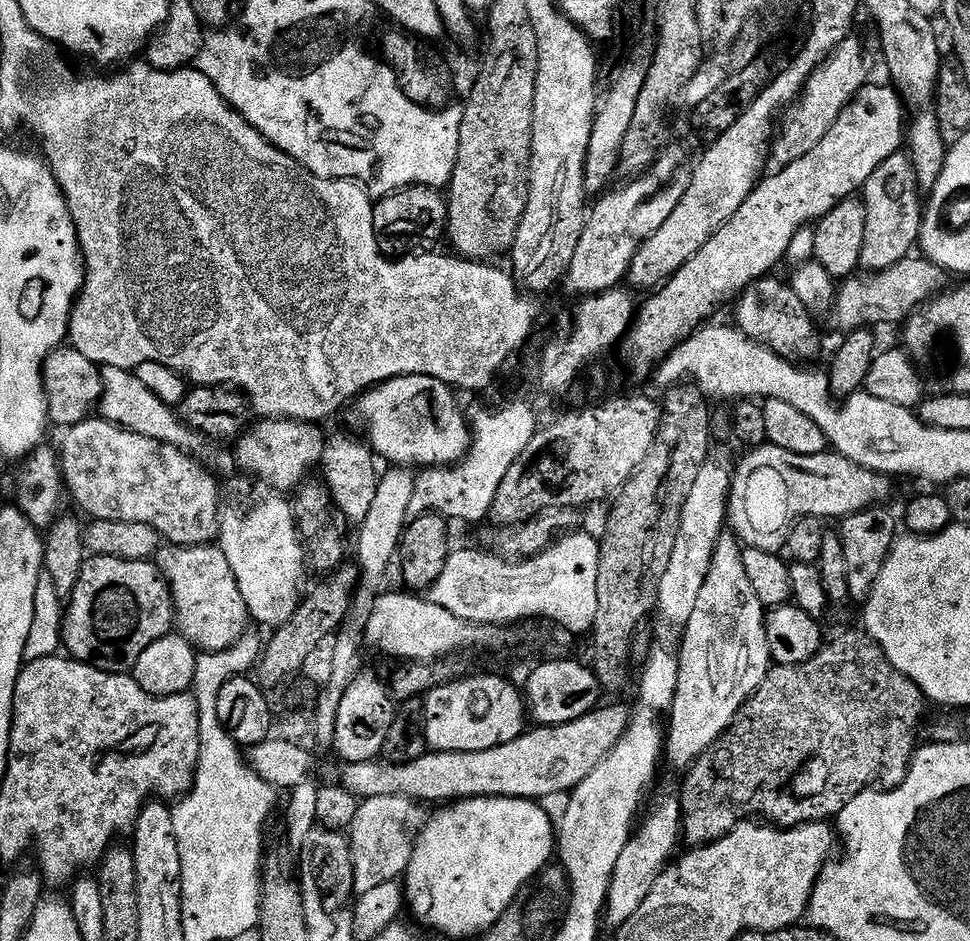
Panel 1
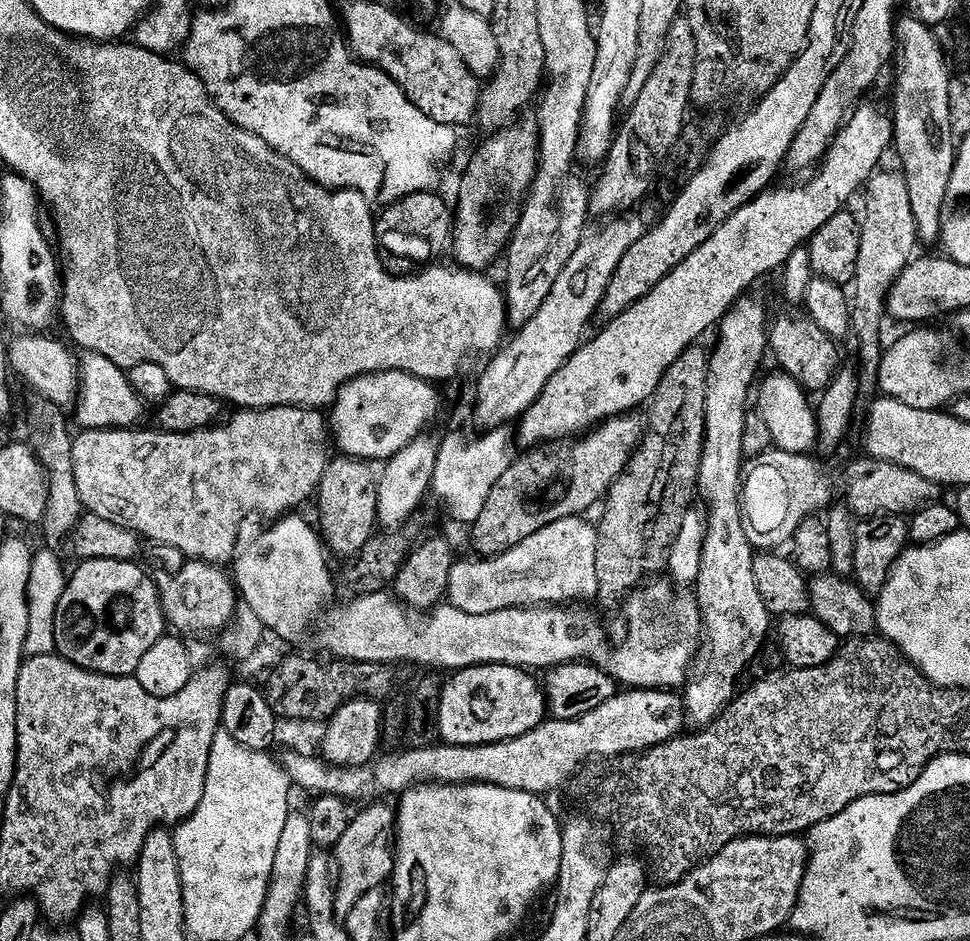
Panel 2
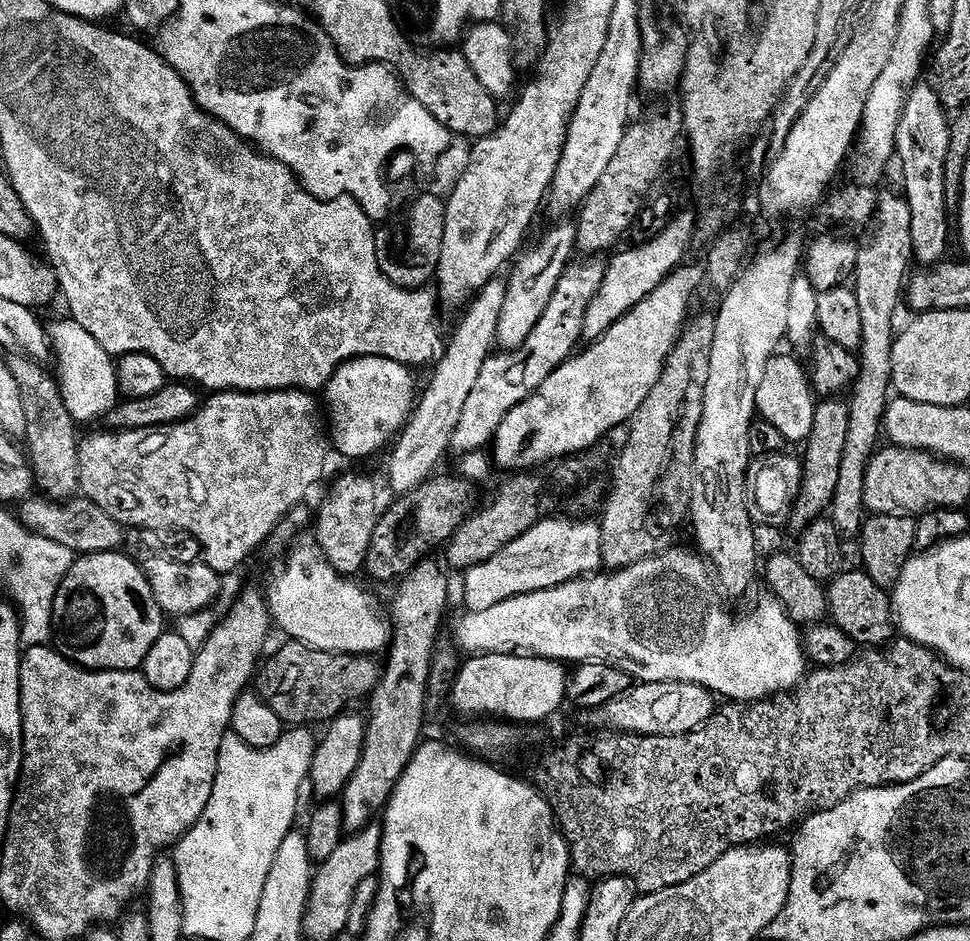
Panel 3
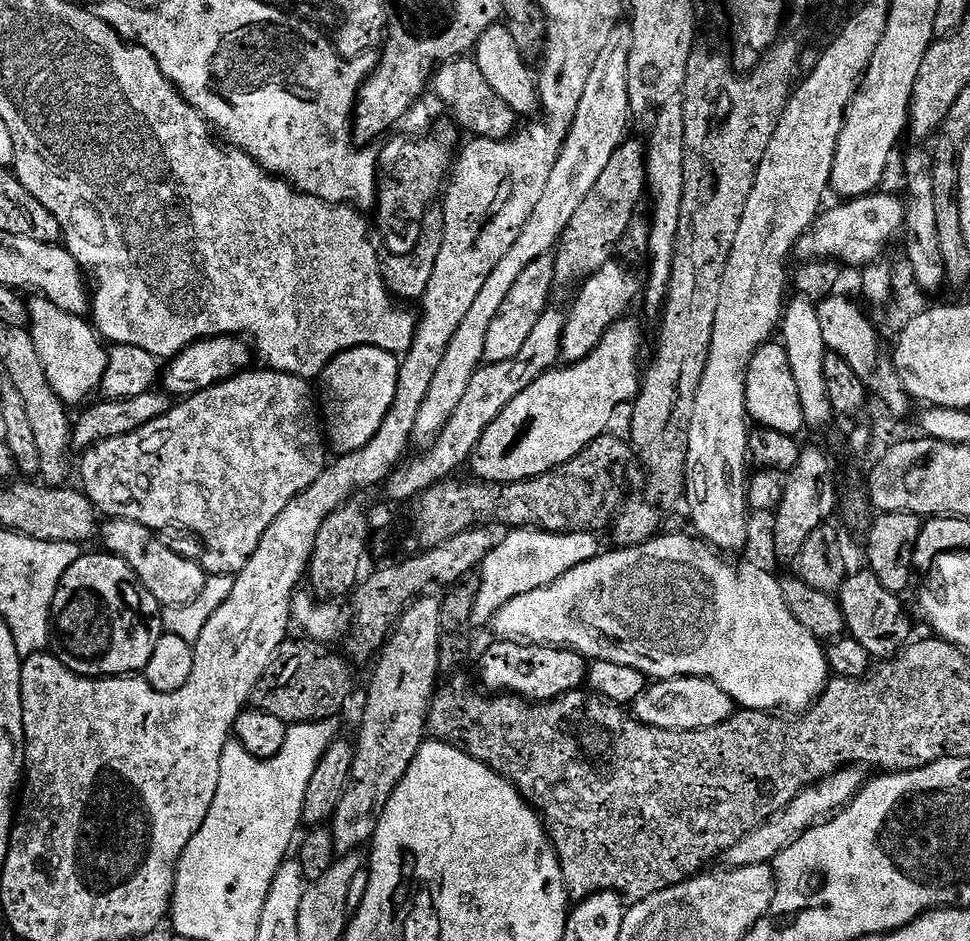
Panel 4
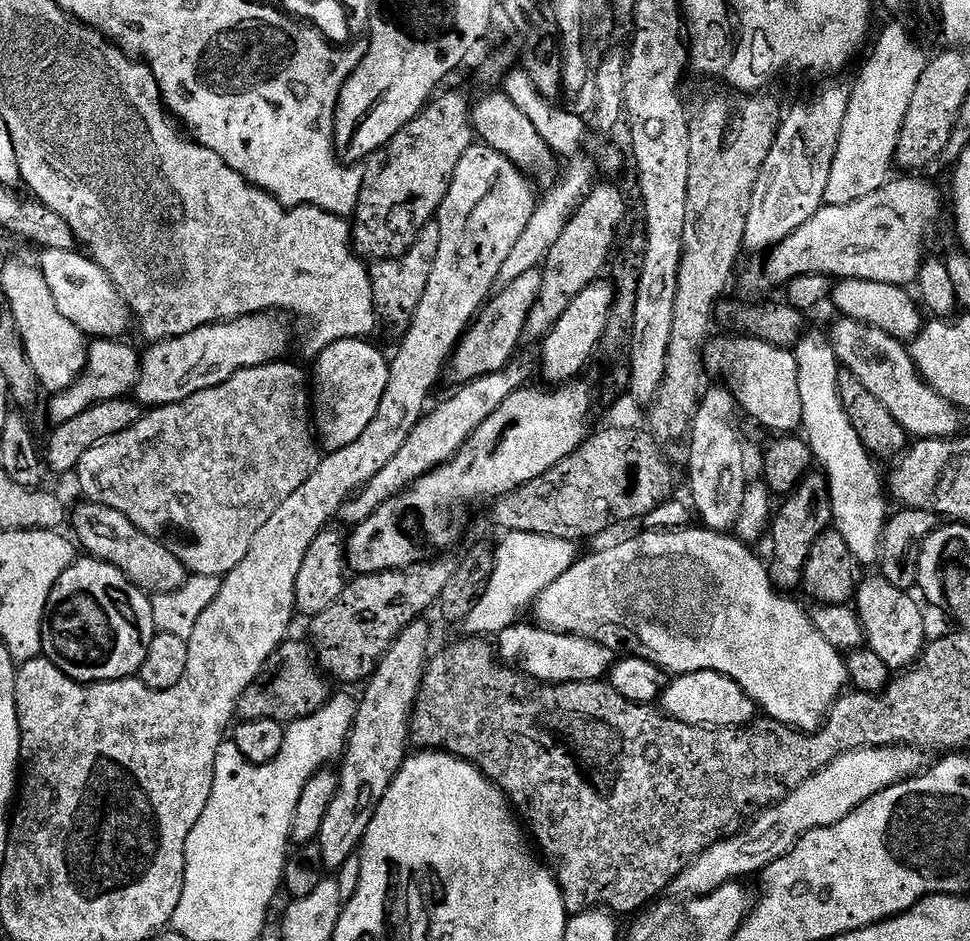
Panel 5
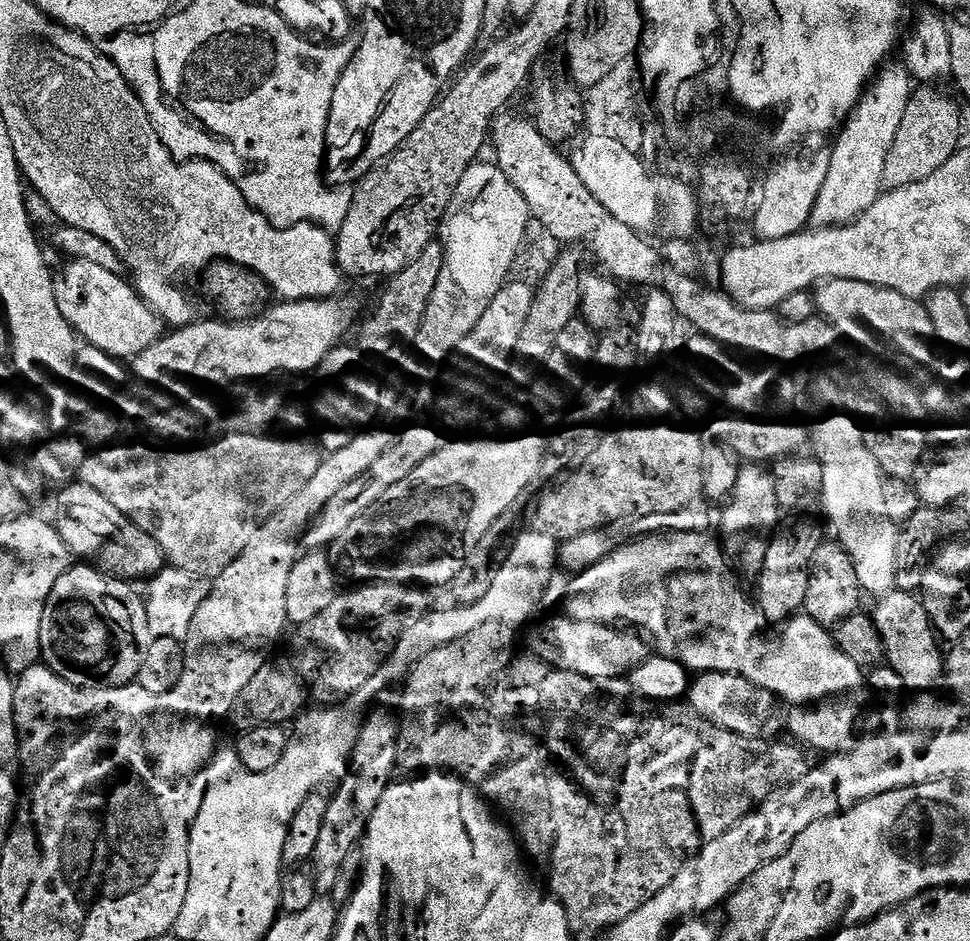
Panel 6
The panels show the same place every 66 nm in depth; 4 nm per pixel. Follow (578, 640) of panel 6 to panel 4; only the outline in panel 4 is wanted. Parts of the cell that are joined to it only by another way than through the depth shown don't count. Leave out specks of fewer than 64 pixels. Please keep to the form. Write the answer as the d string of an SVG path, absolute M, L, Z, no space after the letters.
M496 642L493 645L480 664L480 680L489 688L489 693L511 694L528 702L547 702L585 687L585 657L535 644Z

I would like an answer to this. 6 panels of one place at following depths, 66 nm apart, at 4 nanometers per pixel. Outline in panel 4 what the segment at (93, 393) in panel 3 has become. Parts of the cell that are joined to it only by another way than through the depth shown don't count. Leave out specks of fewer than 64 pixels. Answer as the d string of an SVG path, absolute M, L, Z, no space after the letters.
M36 298L29 306L28 316L32 319L30 335L54 394L68 406L82 403L92 391L95 393L99 389L108 369L109 353L98 339L95 327L87 319L72 316L43 298Z

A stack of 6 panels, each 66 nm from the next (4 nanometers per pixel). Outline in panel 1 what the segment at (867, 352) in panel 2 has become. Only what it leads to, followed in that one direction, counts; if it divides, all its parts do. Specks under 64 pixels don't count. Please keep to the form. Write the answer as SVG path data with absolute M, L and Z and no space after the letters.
M904 150L895 152L886 158L883 167L888 170L892 168L892 172L881 170L870 174L862 189L866 238L862 238L860 268L873 272L883 271L913 255L920 238L922 219L922 189L912 165L912 157Z

